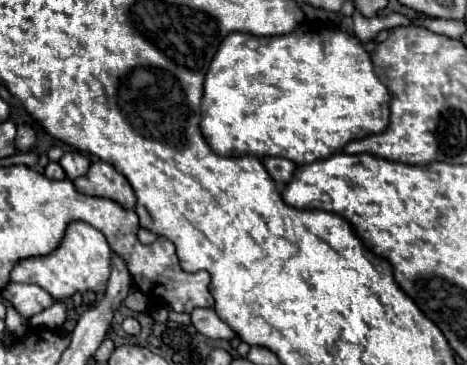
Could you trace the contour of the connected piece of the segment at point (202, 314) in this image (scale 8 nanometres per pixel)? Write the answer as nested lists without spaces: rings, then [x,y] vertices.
[[[194,309],[192,325],[204,337],[212,337],[212,339],[232,339],[234,337],[234,331],[214,313],[214,309]]]

